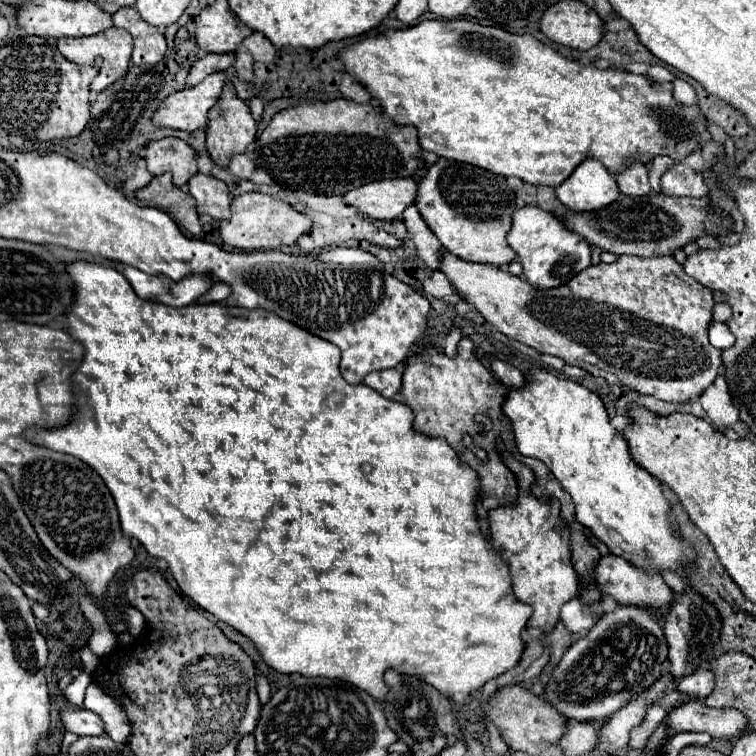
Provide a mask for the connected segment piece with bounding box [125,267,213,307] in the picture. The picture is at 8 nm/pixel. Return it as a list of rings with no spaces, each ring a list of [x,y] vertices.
[[[125,267],[125,277],[141,299],[153,299],[171,307],[191,305],[213,287],[213,281],[199,273],[173,281],[165,275],[147,275],[135,267]]]

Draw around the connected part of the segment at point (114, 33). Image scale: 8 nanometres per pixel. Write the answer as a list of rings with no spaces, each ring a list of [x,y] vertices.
[[[111,27],[107,31],[101,31],[99,35],[89,35],[89,37],[61,37],[57,39],[57,47],[61,51],[61,55],[73,63],[83,63],[83,65],[93,65],[95,57],[103,57],[99,75],[93,79],[91,89],[93,91],[103,91],[107,89],[111,83],[115,83],[119,77],[123,77],[129,69],[129,61],[131,61],[131,49],[133,49],[133,39],[129,35],[129,31]]]

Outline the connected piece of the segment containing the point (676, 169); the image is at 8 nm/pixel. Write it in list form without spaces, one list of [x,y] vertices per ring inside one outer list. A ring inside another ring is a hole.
[[[675,163],[661,177],[661,191],[675,197],[705,197],[709,193],[709,187],[697,171],[693,171],[685,163]]]

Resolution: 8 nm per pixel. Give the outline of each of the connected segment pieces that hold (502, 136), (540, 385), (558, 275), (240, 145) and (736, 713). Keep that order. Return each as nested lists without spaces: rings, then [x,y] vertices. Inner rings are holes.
[[[431,19],[431,21],[421,21],[419,25],[405,27],[405,29],[389,29],[377,37],[365,37],[353,45],[347,45],[345,49],[341,49],[337,53],[337,59],[345,65],[345,71],[349,75],[357,77],[357,81],[369,91],[369,95],[379,101],[383,113],[393,123],[417,127],[419,145],[423,145],[425,151],[437,153],[439,157],[445,157],[445,159],[477,165],[477,167],[487,169],[495,175],[505,175],[505,177],[515,175],[515,177],[519,177],[527,183],[533,183],[533,185],[557,187],[571,175],[575,165],[579,165],[587,157],[599,159],[611,173],[621,171],[629,157],[641,159],[643,163],[655,155],[669,155],[675,161],[683,161],[685,155],[689,155],[697,147],[697,143],[699,143],[697,135],[701,131],[705,131],[705,117],[703,117],[701,109],[699,107],[681,107],[679,109],[679,105],[671,97],[671,89],[673,89],[671,83],[655,83],[645,75],[633,75],[629,71],[621,73],[615,69],[597,69],[595,65],[585,67],[577,61],[565,59],[561,53],[557,53],[549,45],[537,41],[533,35],[513,35],[499,27],[485,27],[485,25],[467,21],[467,19],[455,19],[449,23]]]
[[[531,365],[525,385],[519,389],[509,389],[503,403],[503,413],[513,423],[517,449],[527,457],[541,459],[549,467],[549,471],[561,483],[563,491],[571,495],[575,505],[575,519],[591,529],[591,533],[601,539],[613,555],[629,559],[633,565],[651,573],[659,573],[661,569],[675,571],[679,565],[687,565],[687,561],[693,559],[691,547],[671,529],[671,521],[667,517],[669,501],[663,497],[657,479],[633,461],[627,441],[619,431],[615,431],[615,427],[609,425],[607,409],[597,393],[567,377],[553,375],[547,369]],[[618,537],[627,543],[627,549],[617,545]]]
[[[527,205],[513,213],[513,225],[507,233],[509,247],[517,253],[517,261],[523,267],[521,277],[535,289],[553,289],[569,283],[579,271],[591,265],[591,249],[577,235],[565,229],[565,225],[549,211]]]
[[[229,83],[223,87],[223,93],[217,101],[217,105],[209,111],[209,123],[207,123],[207,151],[211,155],[211,159],[227,169],[227,163],[229,163],[229,157],[235,155],[235,153],[245,153],[249,151],[249,147],[253,145],[257,137],[257,123],[255,119],[251,117],[251,111],[249,111],[249,105],[247,101],[239,99],[237,97],[237,91],[235,87]]]
[[[687,701],[665,717],[669,733],[701,731],[713,739],[729,741],[747,731],[747,717],[739,709],[711,709],[703,701]]]

